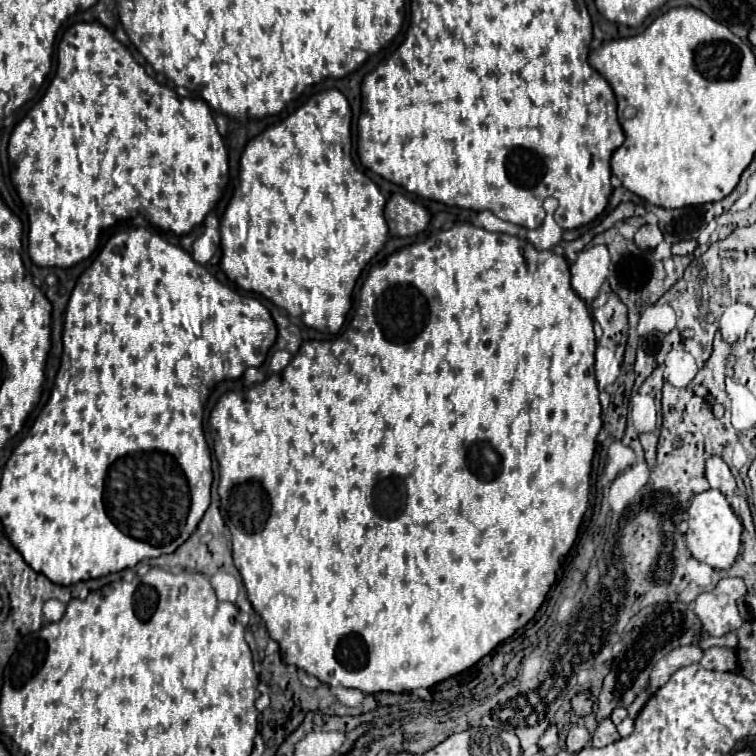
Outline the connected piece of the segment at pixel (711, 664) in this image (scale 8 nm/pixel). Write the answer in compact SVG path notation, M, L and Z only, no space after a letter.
M708 648L704 650L704 656L700 664L706 670L736 670L738 668L738 658L734 650L722 650L722 648Z

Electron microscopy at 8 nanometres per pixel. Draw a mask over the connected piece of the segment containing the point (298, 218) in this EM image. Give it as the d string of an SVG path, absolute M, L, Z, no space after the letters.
M324 90L318 92L314 96L310 96L308 102L304 102L298 110L294 110L286 120L282 120L280 124L268 126L262 134L254 136L242 156L240 156L240 186L234 190L224 216L220 220L220 248L222 248L222 258L220 258L220 268L226 272L226 276L236 282L238 286L242 286L248 292L256 292L262 294L264 298L272 300L276 306L288 310L288 314L300 318L306 326L326 332L326 334L336 334L344 320L346 314L350 310L350 298L352 298L352 290L354 284L360 276L360 272L364 270L364 266L370 262L370 258L384 246L384 242L388 240L388 226L386 220L382 216L386 198L382 196L382 192L378 190L378 186L364 174L360 172L350 156L350 148L352 148L352 138L350 138L350 120L352 120L352 112L350 112L350 104L346 100L346 96L340 90Z

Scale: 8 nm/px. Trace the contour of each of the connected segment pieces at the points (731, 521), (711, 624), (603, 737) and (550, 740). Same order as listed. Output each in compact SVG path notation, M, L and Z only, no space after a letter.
M714 488L694 494L686 512L688 512L688 532L684 534L684 538L686 538L686 546L688 546L690 554L696 560L700 560L716 570L728 570L740 554L742 524L740 524L738 516L734 514L732 506L728 504L728 500L724 498L724 494Z
M722 578L714 590L702 592L694 600L694 612L702 623L702 637L720 637L742 626L736 600L746 594L742 578Z
M604 718L604 720L598 724L598 728L596 728L594 736L592 736L592 746L602 748L602 746L606 746L606 744L610 744L610 742L616 742L618 738L620 738L620 734L618 734L614 722L612 722L610 718Z
M557 725L550 726L538 741L539 749L545 750L556 744L559 740L559 733L560 729Z

